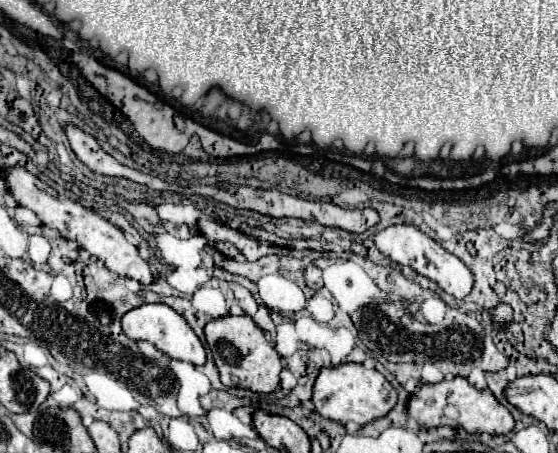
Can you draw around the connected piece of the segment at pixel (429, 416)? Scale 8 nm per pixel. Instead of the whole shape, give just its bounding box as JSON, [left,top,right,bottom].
[409,376,513,434]

